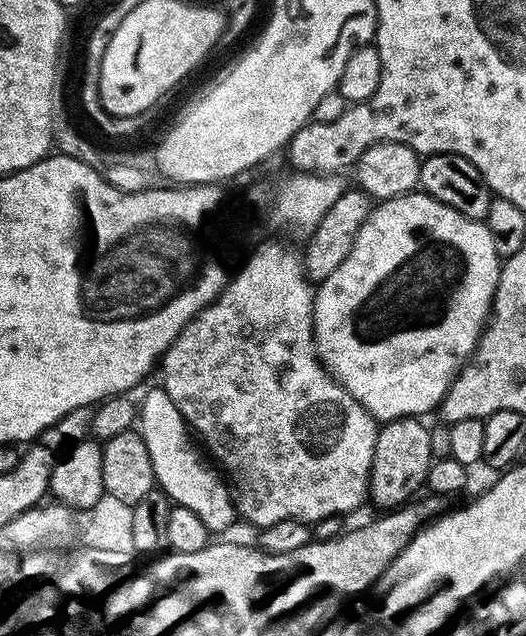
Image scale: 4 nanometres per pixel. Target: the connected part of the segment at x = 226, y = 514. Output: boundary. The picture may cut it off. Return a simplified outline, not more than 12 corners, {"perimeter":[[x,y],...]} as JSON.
{"perimeter":[[166,390],[137,407],[157,489],[212,532],[236,519],[231,487],[198,455]]}

